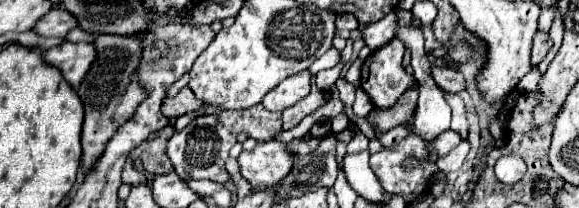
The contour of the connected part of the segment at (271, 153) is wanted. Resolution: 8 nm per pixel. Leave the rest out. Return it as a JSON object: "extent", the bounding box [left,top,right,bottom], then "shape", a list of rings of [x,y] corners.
{"extent":[238,140,294,188],"shape":[[[272,140],[258,144],[250,152],[242,152],[238,158],[242,176],[252,184],[252,188],[278,184],[294,166],[294,152],[288,150],[284,142]]]}

